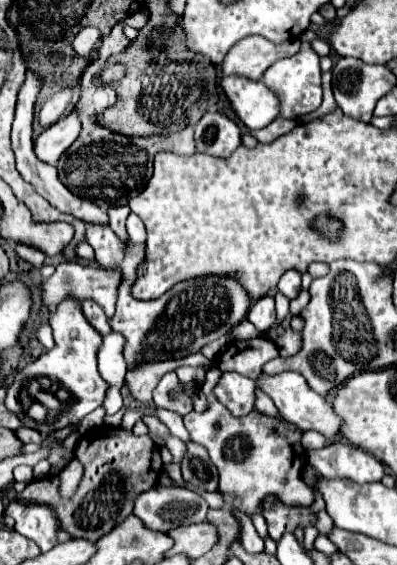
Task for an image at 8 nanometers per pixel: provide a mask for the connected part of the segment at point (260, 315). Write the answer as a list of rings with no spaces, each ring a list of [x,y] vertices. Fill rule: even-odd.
[[[266,295],[256,301],[252,301],[246,319],[258,329],[258,331],[268,331],[276,323],[276,309],[274,309],[274,297]]]

